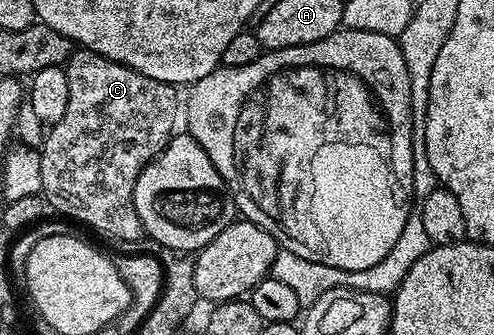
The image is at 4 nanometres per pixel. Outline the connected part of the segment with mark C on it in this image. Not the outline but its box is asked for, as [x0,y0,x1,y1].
[39,48,181,242]

